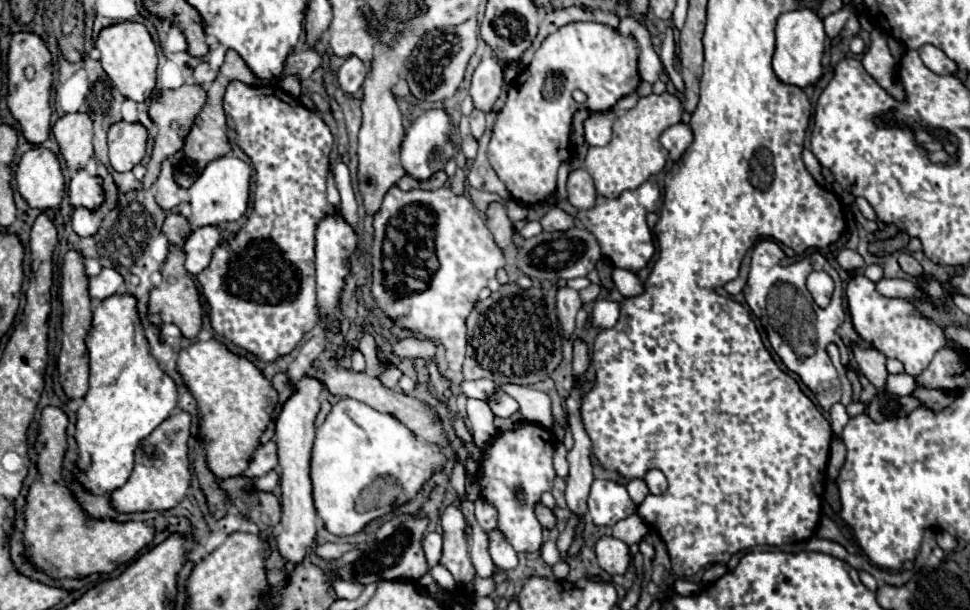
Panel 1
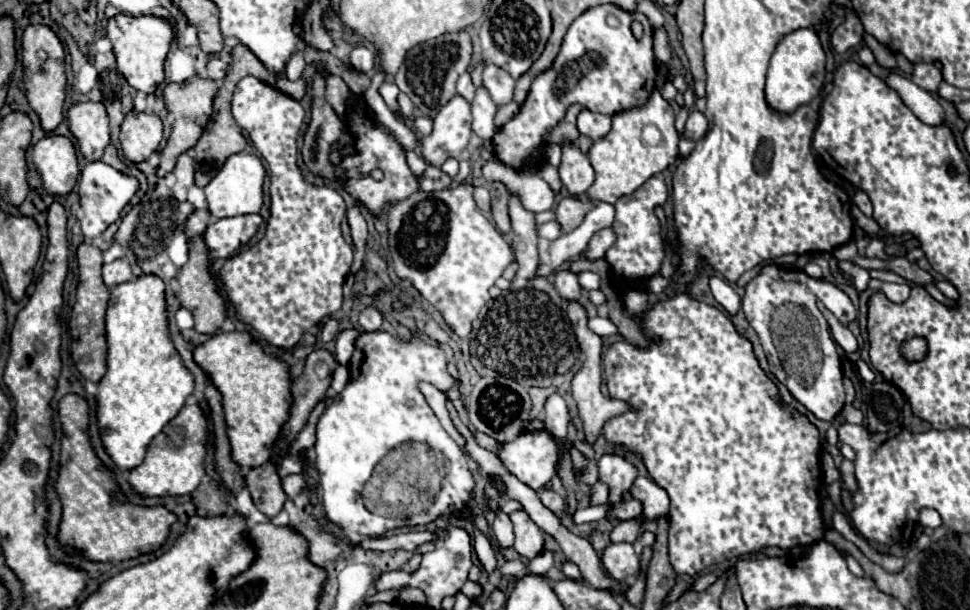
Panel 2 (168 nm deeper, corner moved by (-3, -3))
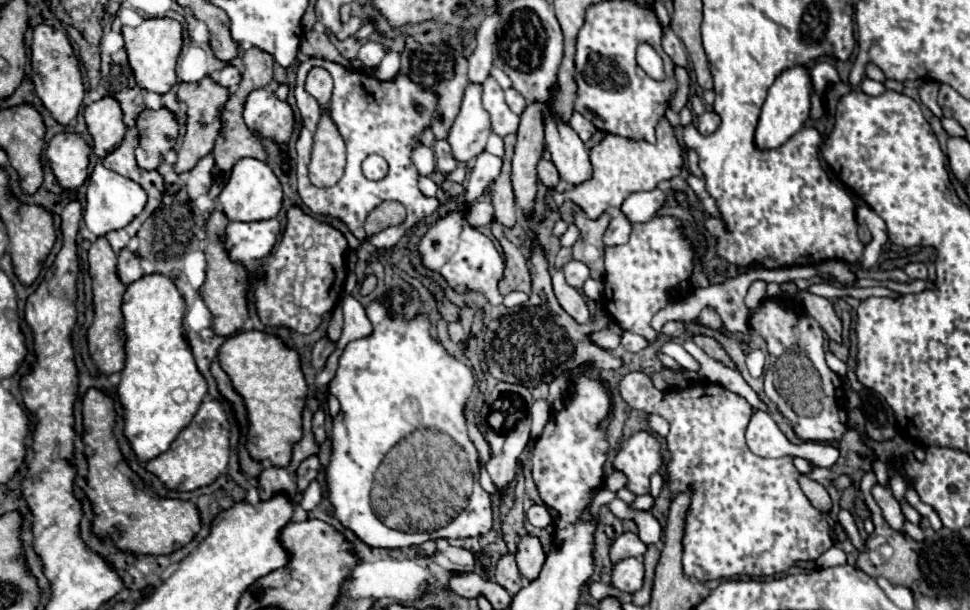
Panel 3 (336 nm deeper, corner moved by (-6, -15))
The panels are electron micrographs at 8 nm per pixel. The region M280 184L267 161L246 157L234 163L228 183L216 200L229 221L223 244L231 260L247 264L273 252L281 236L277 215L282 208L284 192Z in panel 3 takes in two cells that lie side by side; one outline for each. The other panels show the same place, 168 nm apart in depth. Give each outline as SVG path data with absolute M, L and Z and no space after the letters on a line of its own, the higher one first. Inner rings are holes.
M246 157L237 160L231 176L217 198L217 206L226 214L228 221L257 222L277 218L282 208L282 186L267 161Z
M277 218L257 222L229 221L223 244L231 260L247 264L273 252L281 236L280 228Z

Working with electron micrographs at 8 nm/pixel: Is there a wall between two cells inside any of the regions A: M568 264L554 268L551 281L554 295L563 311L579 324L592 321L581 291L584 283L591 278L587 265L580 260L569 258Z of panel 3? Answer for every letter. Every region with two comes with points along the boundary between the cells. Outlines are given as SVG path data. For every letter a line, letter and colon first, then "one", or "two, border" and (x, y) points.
A: two, border (560, 267), (565, 280), (571, 286), (580, 289)

